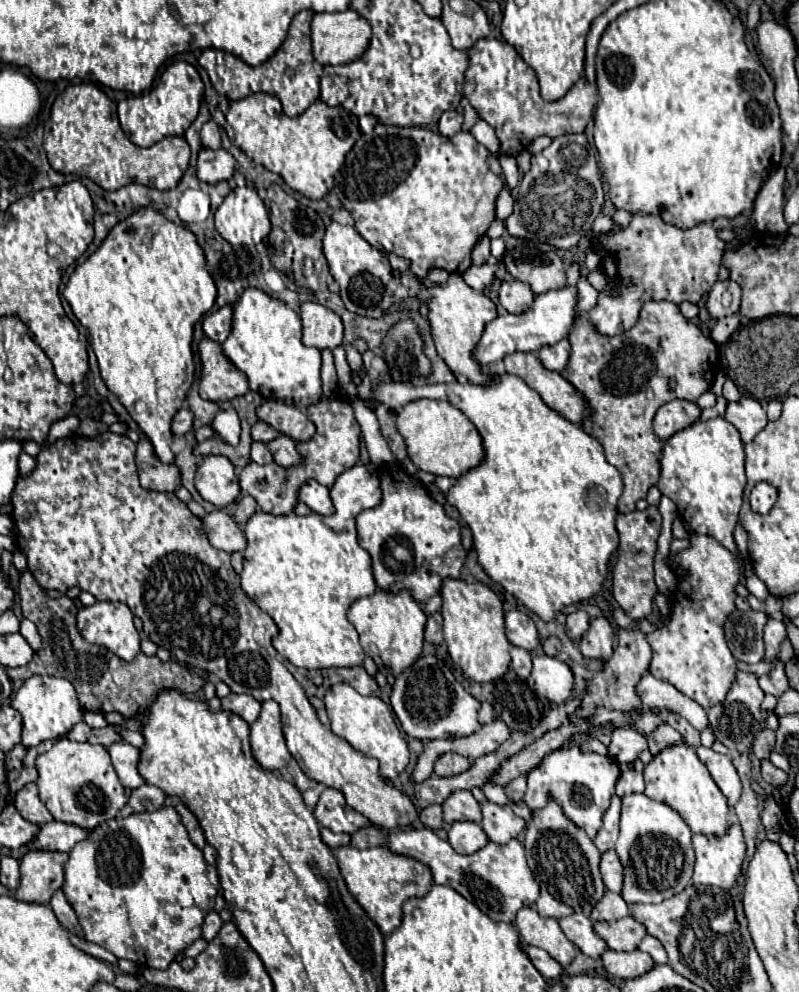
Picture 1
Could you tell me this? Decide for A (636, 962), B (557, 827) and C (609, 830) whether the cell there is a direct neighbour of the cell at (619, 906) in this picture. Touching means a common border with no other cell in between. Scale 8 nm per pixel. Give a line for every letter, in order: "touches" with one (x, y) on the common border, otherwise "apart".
A: apart
B: touches (597, 902)
C: apart

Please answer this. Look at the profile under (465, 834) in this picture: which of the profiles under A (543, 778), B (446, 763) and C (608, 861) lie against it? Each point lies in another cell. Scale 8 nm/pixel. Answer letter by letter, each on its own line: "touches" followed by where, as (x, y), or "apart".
A: apart
B: apart
C: apart

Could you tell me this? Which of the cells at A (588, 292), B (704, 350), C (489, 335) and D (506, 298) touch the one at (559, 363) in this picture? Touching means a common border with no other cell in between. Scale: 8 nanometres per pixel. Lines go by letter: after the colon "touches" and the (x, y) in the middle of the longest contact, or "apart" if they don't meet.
A: apart
B: touches (569, 355)
C: touches (551, 344)
D: apart

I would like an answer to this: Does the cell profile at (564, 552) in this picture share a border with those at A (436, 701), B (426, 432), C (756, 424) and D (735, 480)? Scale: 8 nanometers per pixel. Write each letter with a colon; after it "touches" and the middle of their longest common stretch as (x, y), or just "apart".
A: apart
B: touches (466, 417)
C: apart
D: apart

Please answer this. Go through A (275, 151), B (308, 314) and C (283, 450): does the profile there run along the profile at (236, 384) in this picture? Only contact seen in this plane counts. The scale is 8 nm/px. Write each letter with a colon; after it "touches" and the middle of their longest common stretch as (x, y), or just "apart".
A: apart
B: apart
C: apart

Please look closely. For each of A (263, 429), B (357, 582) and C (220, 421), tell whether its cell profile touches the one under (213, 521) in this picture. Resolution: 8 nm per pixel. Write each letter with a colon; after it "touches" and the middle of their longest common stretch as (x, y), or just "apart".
A: apart
B: touches (246, 540)
C: apart

